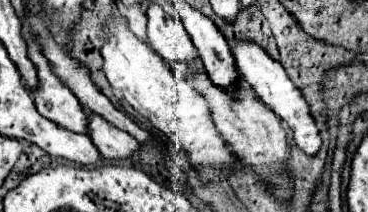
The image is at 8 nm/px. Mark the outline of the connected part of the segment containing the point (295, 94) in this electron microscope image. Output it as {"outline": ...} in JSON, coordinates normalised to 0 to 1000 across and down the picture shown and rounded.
{"outline":[[[628,184],[622,193],[622,222],[639,259],[639,307],[644,307],[644,335],[655,344],[655,363],[693,420],[698,458],[726,495],[736,505],[736,524],[747,542],[758,542],[764,561],[780,571],[785,608],[796,618],[796,656],[802,675],[834,722],[834,731],[856,731],[872,693],[872,646],[861,627],[861,599],[856,599],[856,571],[840,533],[840,495],[834,476],[823,467],[818,429],[785,382],[785,363],[774,354],[769,316],[758,288],[736,278],[736,259],[726,259],[726,241],[715,241],[698,203],[671,203],[671,184]]]}

